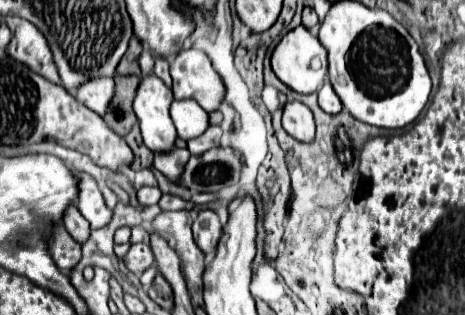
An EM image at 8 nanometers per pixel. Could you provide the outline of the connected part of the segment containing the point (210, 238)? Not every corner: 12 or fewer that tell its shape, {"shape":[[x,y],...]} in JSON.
{"shape":[[198,210],[192,224],[194,240],[204,254],[218,244],[218,214]]}

